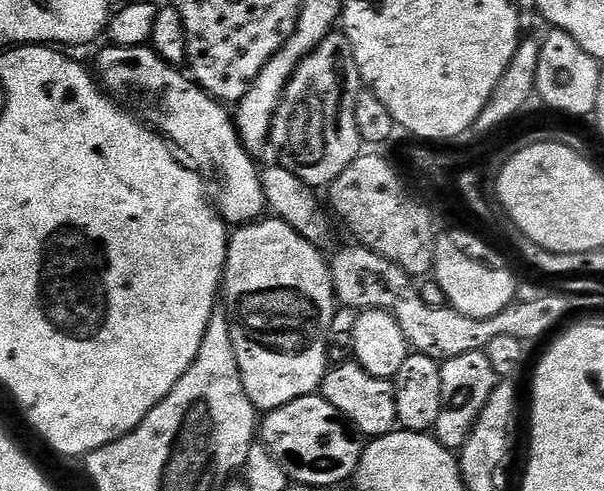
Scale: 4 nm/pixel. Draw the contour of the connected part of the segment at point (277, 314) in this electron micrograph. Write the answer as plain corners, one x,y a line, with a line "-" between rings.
275,215
269,216
267,219
254,221
251,225
241,225
231,234
228,242
228,258
224,264
222,293
223,296
228,296
226,308
230,318
230,335
234,339
234,355
238,355
238,371
242,371
242,387
246,387
246,395
250,395
250,399
257,410
277,409
294,399
313,396
319,390
321,383
324,381
324,375
330,368
328,337
324,332
327,331
328,324
336,317
338,302
332,286
332,270
326,257
323,257
320,253
323,252
317,246
311,245
306,239
302,239
302,235
298,235
298,231
294,231
294,227
290,227

